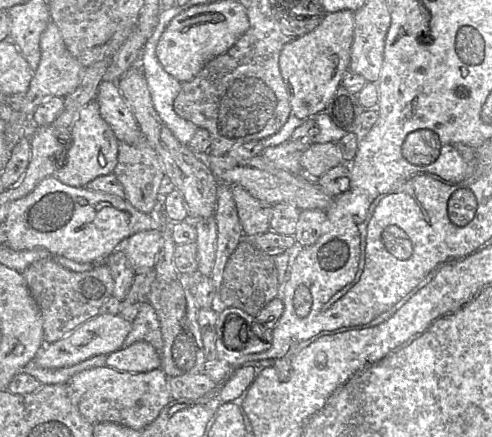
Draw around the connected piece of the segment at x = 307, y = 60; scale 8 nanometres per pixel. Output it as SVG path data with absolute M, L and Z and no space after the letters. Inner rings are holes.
M354 12L325 14L319 25L286 43L280 52L279 69L287 87L291 114L305 120L323 112L349 69L354 32Z

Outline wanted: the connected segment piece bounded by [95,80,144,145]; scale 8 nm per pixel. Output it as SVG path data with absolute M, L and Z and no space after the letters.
M103 80L95 100L99 104L101 117L111 127L119 142L132 145L144 137L117 83Z

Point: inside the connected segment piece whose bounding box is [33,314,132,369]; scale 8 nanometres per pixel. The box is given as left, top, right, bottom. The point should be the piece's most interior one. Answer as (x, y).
(103, 334)

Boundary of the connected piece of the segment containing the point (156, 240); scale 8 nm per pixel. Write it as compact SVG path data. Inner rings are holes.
M143 231L125 239L119 250L122 250L136 272L154 269L162 247L160 231Z

